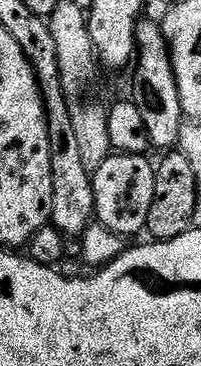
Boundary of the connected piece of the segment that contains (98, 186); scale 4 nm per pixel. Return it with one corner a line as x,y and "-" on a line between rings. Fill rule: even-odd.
112,153
103,161
103,166
91,175
96,222
112,234
131,239
131,236
146,230
147,217
154,199
156,173
154,162
149,159
144,154

